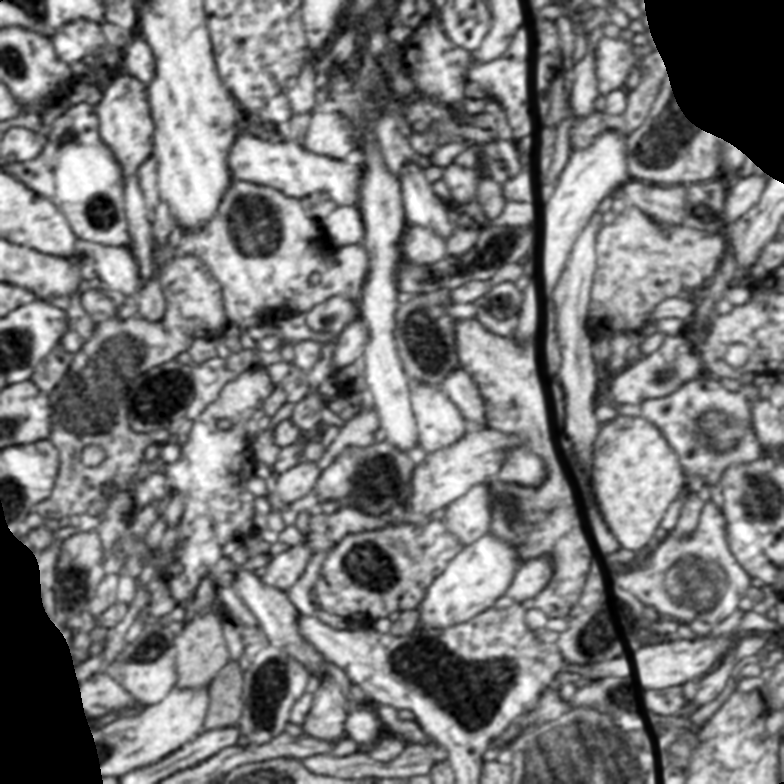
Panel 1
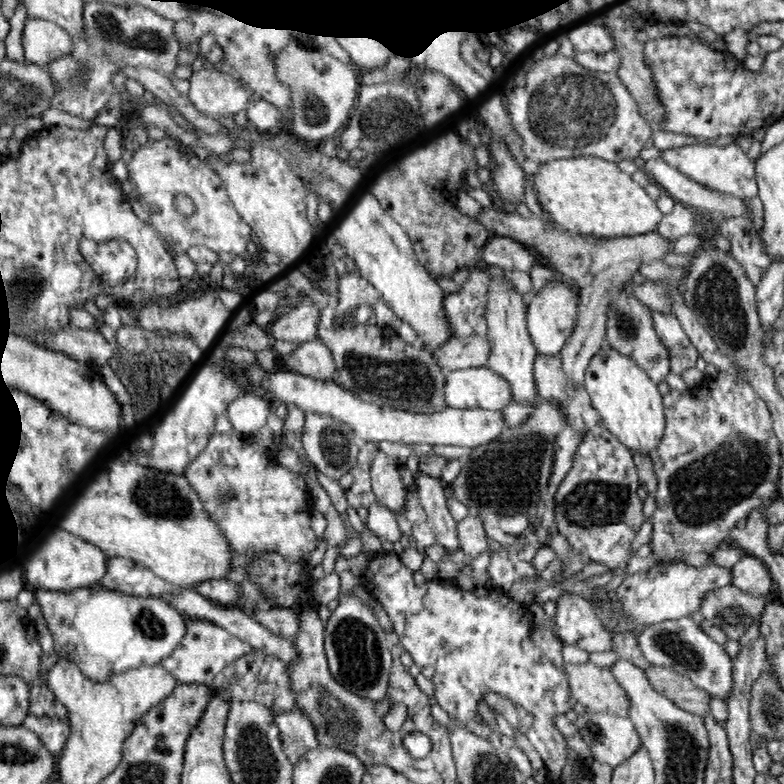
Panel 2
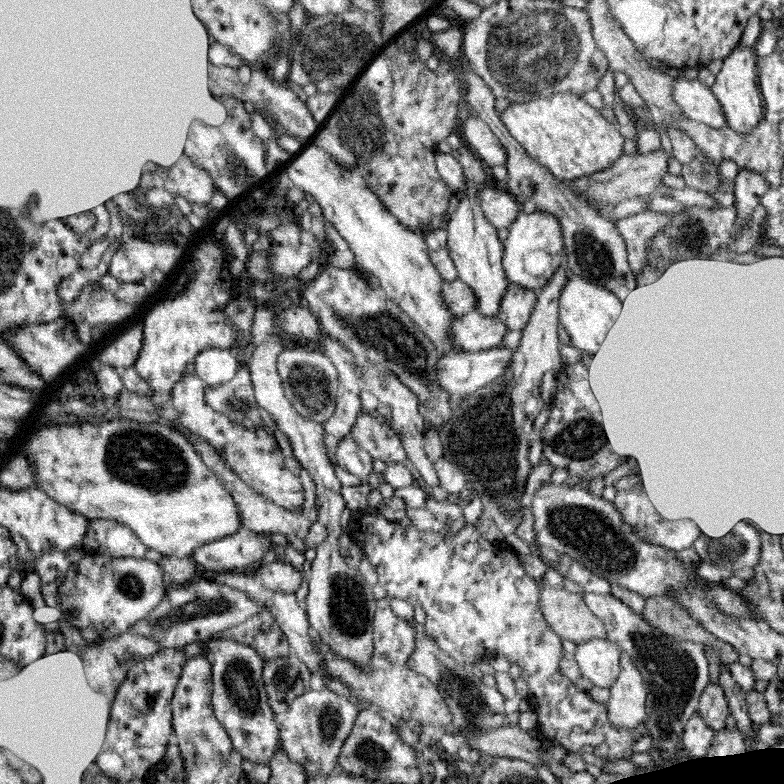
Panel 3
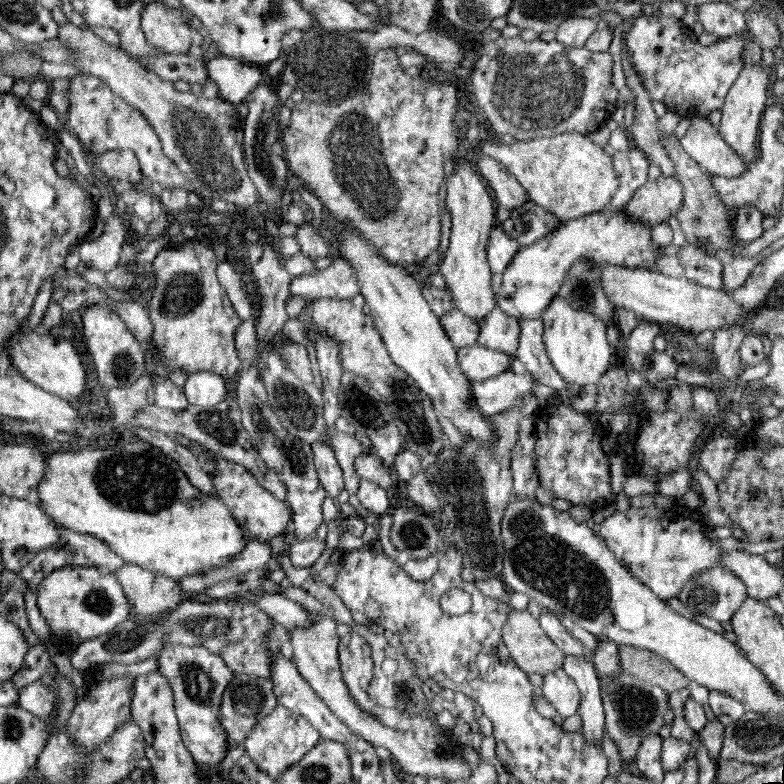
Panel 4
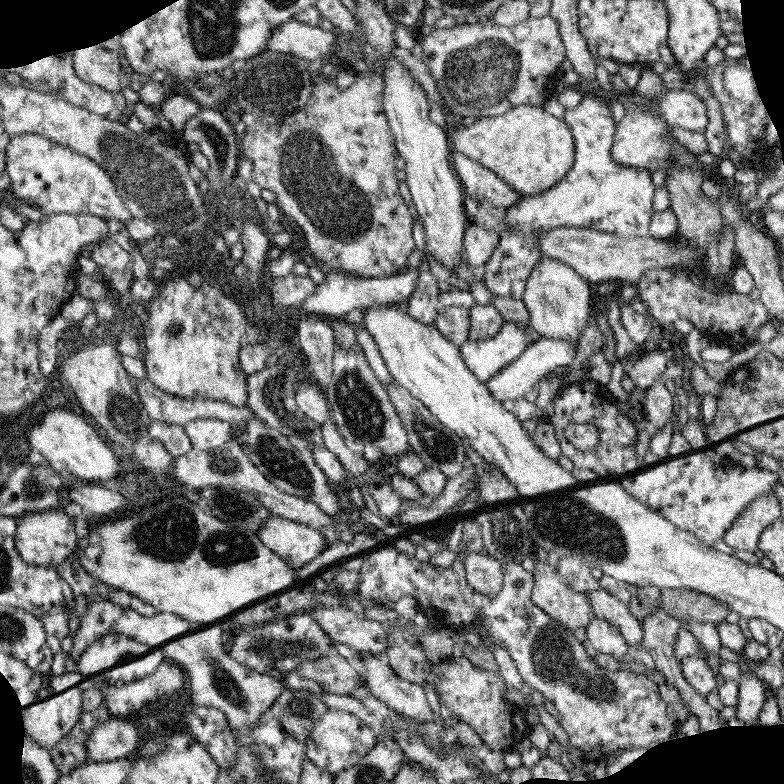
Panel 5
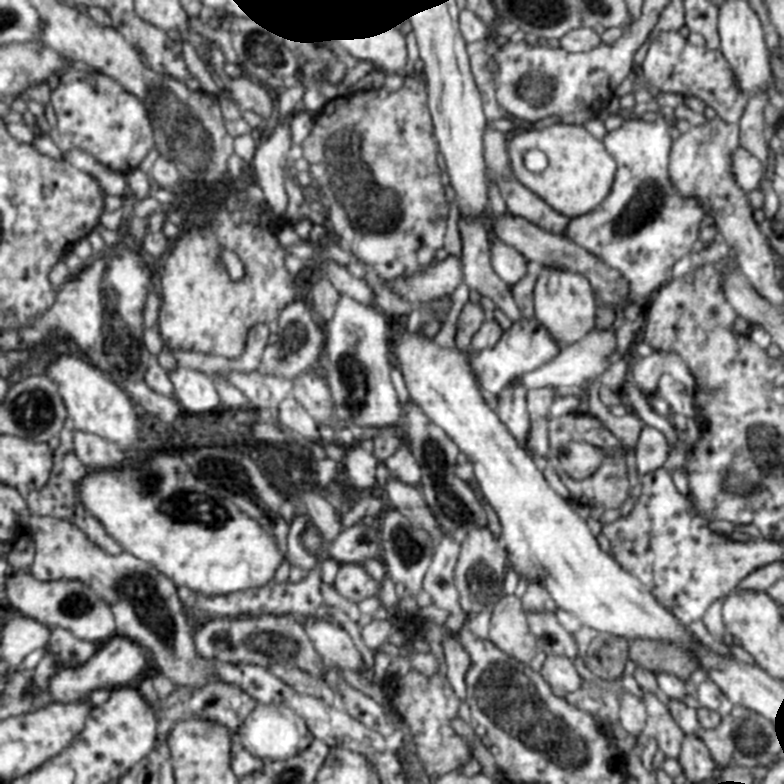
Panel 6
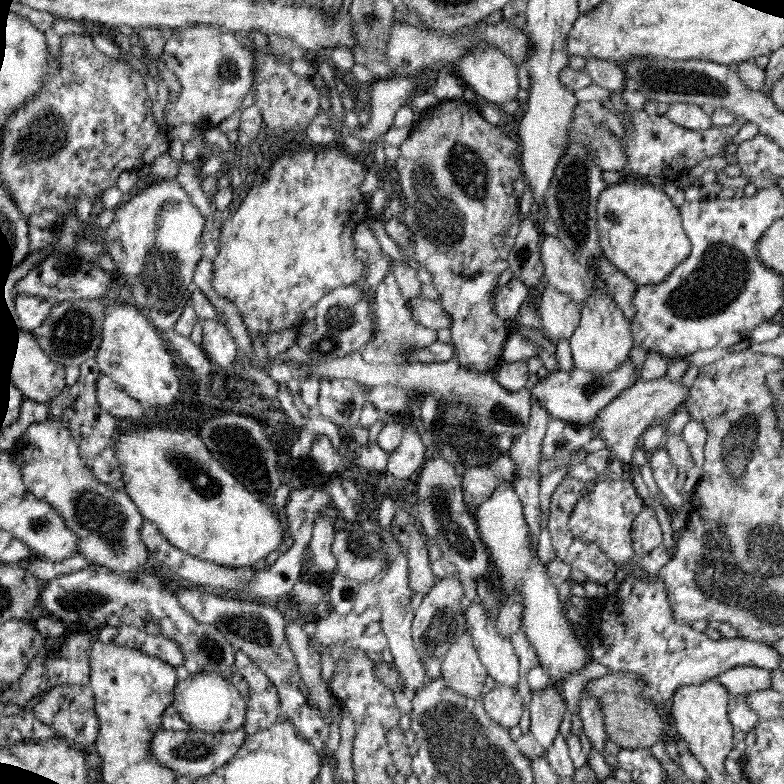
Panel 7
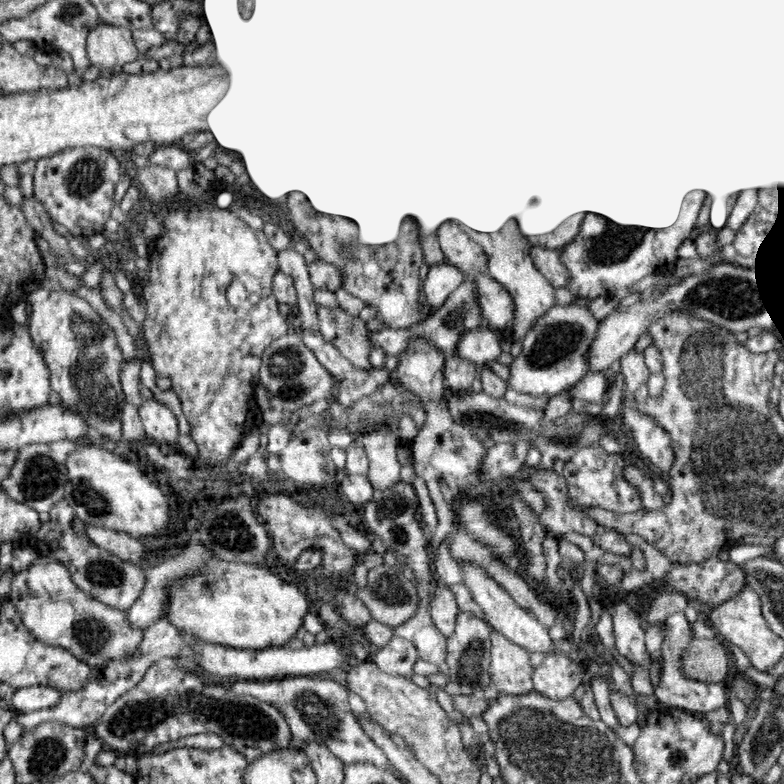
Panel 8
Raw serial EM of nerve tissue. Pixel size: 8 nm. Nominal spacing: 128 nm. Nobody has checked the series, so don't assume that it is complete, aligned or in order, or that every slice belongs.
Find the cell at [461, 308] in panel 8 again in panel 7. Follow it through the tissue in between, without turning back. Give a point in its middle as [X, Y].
[428, 313]

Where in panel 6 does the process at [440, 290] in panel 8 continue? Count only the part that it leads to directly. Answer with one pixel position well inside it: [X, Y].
[442, 280]

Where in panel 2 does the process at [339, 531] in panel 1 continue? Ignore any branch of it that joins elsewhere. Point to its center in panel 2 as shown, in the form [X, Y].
[576, 622]

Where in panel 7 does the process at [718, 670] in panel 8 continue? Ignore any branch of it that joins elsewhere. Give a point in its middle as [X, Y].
[633, 723]

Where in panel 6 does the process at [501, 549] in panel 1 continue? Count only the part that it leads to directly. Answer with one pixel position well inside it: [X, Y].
[565, 304]

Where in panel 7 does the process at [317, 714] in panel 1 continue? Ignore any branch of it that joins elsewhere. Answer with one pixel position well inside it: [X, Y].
[739, 681]

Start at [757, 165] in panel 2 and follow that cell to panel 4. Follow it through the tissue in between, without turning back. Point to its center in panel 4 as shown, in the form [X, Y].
[744, 106]

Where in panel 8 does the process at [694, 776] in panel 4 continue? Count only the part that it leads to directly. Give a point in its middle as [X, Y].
[677, 749]

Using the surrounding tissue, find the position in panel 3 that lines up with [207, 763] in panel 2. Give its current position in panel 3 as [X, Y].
[201, 720]

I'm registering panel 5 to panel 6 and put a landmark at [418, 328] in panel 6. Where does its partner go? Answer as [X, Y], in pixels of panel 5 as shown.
[409, 332]

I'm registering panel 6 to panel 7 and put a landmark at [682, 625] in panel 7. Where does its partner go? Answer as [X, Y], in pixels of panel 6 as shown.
[709, 536]

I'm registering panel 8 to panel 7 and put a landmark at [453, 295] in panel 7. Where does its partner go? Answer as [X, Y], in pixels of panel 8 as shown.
[379, 316]

